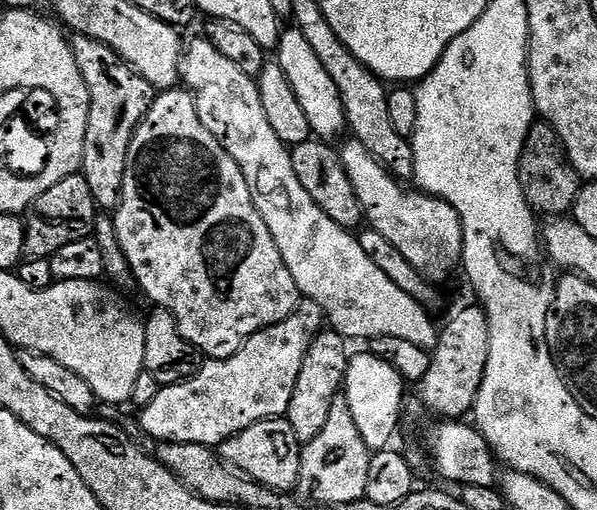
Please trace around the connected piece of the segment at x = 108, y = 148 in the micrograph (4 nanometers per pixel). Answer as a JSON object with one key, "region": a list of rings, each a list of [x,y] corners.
{"region":[[[79,33],[73,34],[69,43],[72,55],[76,55],[76,67],[80,67],[84,83],[88,83],[90,96],[88,131],[84,134],[84,159],[80,172],[88,179],[92,199],[99,210],[113,211],[122,198],[124,163],[128,163],[132,135],[144,115],[148,115],[156,90],[120,54],[112,51],[112,47]]]}

